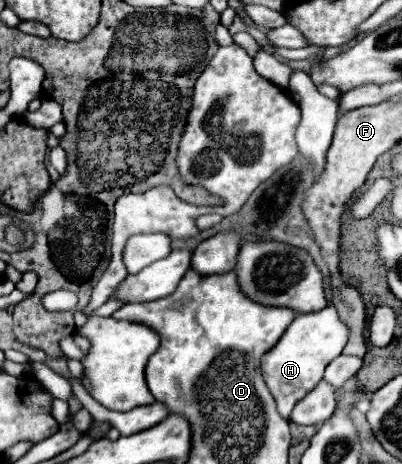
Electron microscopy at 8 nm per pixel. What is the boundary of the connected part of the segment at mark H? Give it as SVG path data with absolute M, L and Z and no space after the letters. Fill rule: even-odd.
M324 307L322 311L298 315L288 325L284 335L276 343L276 347L272 347L272 351L266 351L262 355L260 369L262 369L264 381L266 381L272 397L276 399L278 411L284 419L288 419L294 405L300 399L304 399L304 395L308 395L308 391L312 391L312 387L316 387L316 383L320 383L326 365L342 353L346 341L348 341L348 329L338 319L336 309Z

